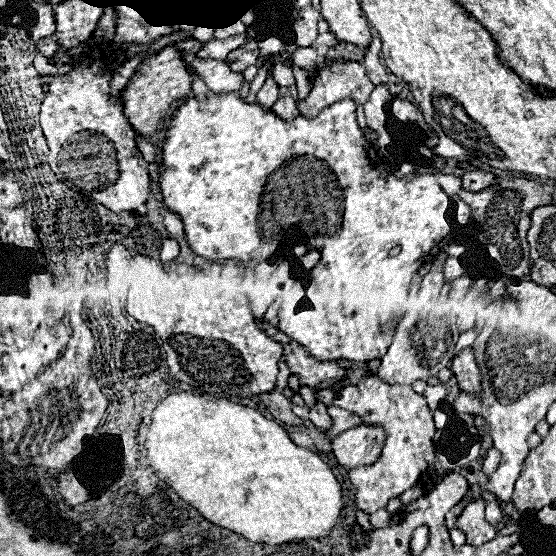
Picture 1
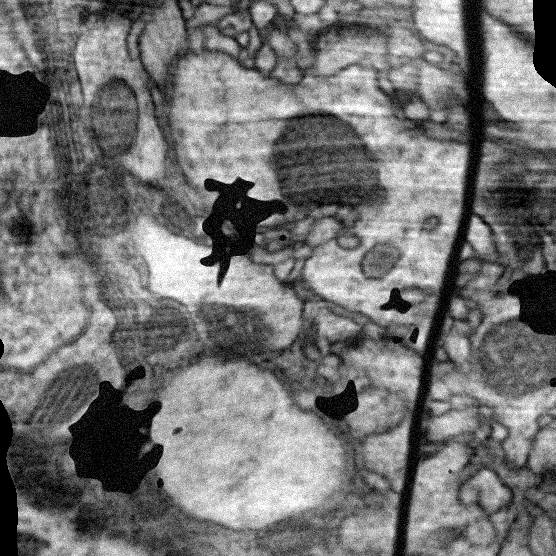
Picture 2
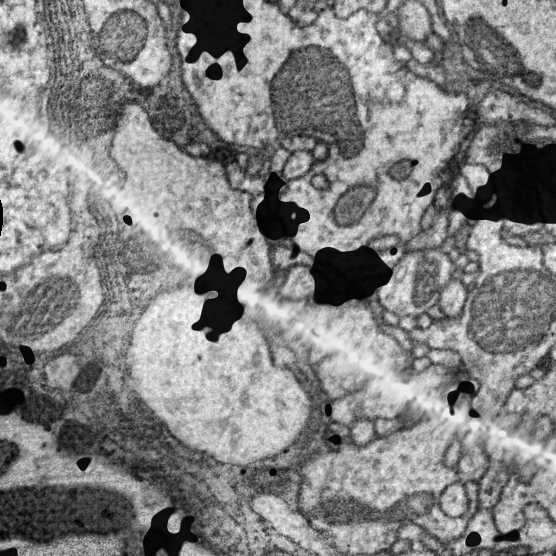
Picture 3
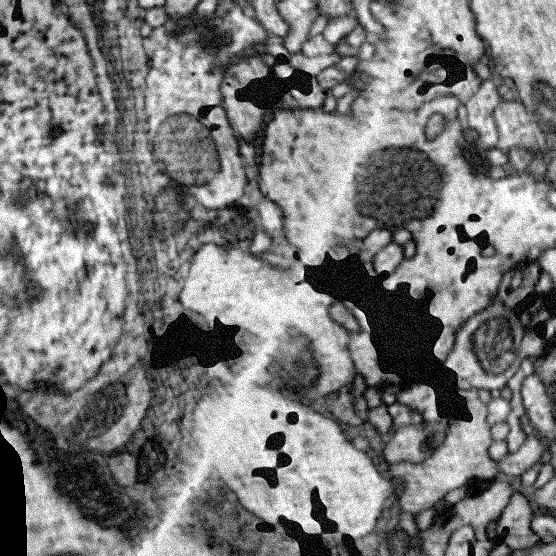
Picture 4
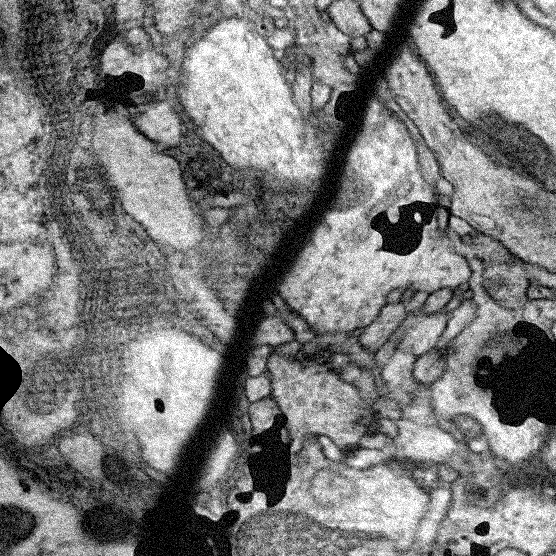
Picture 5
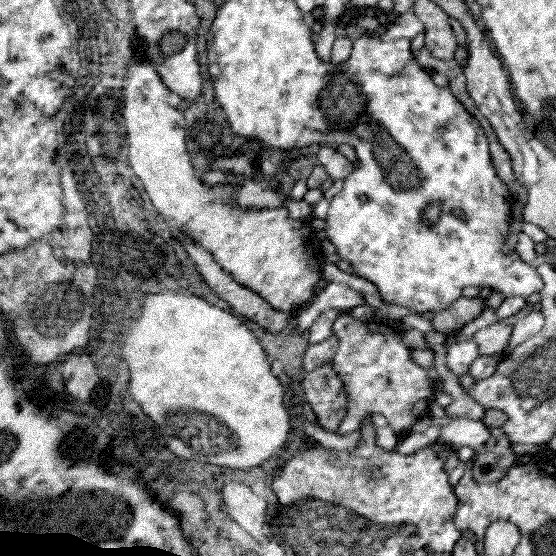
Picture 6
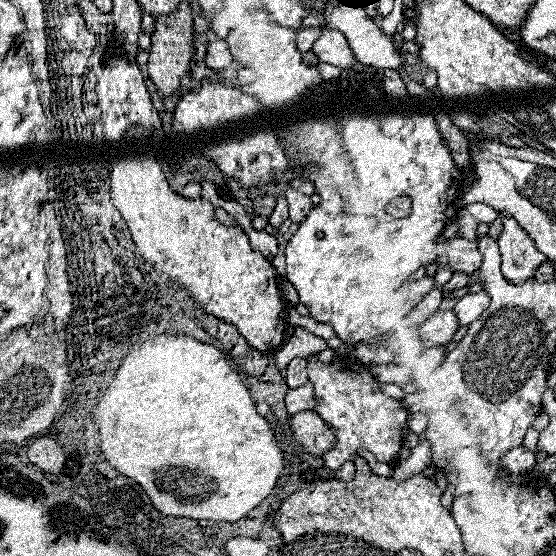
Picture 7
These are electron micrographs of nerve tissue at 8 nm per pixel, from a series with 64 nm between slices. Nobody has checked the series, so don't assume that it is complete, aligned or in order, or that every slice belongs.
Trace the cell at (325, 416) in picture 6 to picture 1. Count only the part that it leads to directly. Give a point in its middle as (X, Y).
(358, 447)

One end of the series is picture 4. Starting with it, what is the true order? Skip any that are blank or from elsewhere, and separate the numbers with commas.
4, 1, 2, 3, 7, 6, 5

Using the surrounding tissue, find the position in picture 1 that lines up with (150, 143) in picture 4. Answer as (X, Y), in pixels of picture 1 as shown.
(53, 164)

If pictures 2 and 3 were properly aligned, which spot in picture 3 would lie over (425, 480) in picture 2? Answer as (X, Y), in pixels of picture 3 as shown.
(418, 443)

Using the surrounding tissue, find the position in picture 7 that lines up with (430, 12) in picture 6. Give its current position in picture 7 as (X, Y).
(387, 82)

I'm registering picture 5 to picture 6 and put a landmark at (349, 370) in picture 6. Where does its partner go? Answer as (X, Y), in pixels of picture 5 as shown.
(287, 402)

